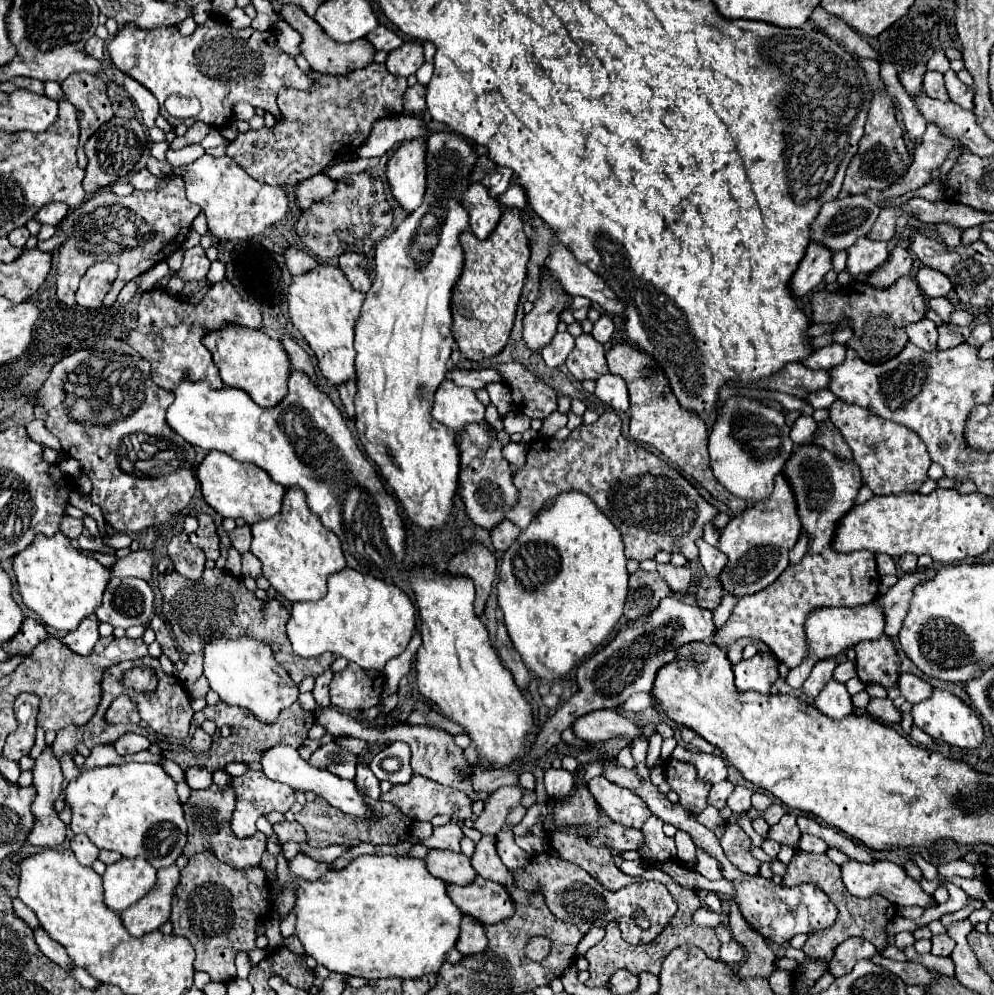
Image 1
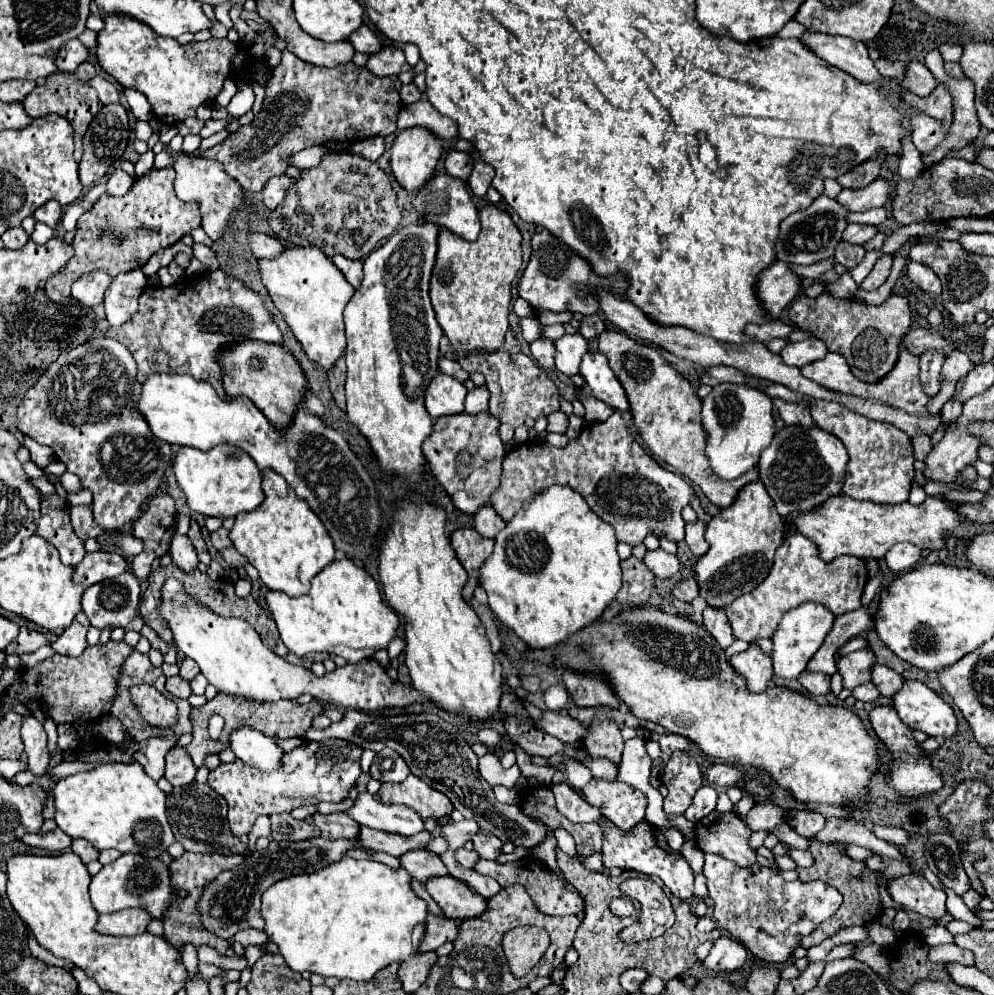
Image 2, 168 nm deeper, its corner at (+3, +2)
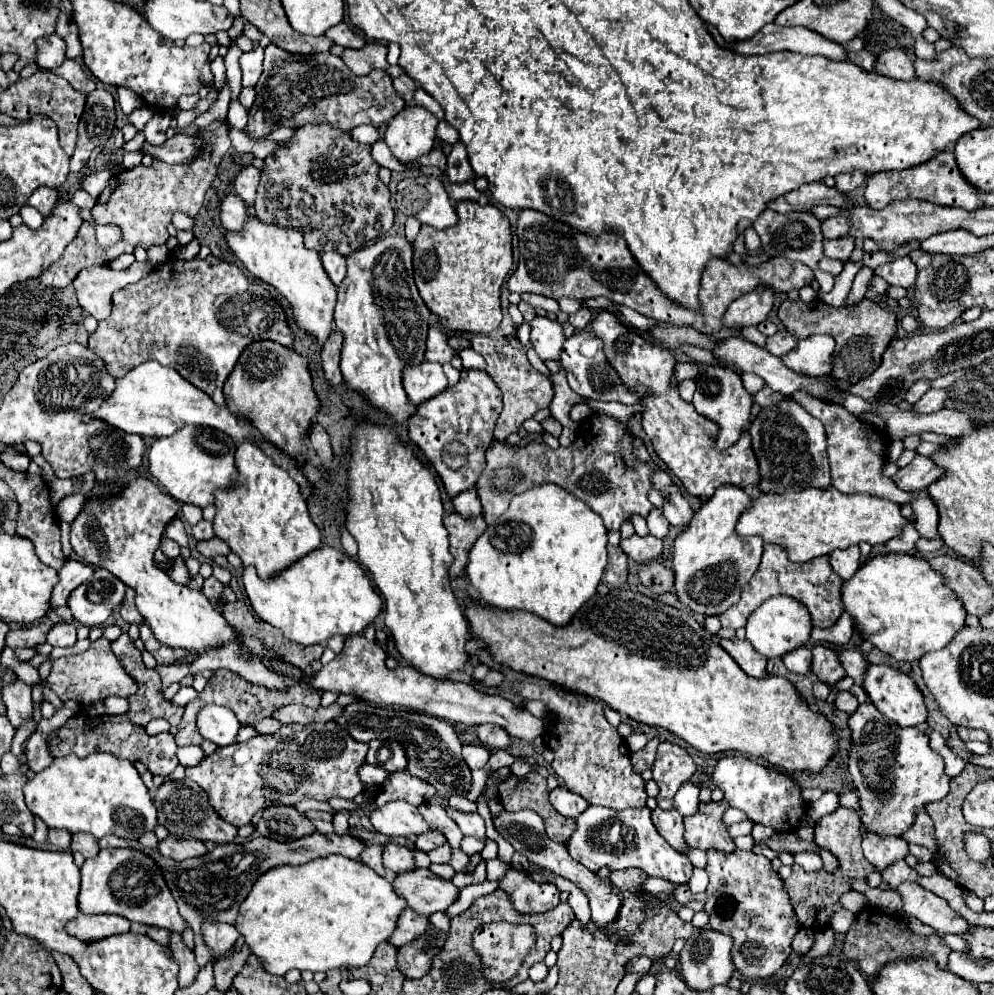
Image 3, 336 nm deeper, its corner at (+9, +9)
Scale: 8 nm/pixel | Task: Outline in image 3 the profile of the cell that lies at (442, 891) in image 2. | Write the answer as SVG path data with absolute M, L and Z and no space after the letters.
M430 870L402 872L394 878L392 886L394 892L406 900L406 906L422 916L432 916L438 910L446 910L460 892L450 880L438 878Z

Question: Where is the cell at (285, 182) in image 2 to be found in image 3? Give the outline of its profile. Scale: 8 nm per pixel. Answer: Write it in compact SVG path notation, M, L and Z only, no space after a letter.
M248 166L248 168L240 170L240 172L236 174L236 178L232 180L234 192L236 192L246 204L250 204L250 206L252 206L252 198L256 196L256 182L258 182L258 178L260 178L258 168Z

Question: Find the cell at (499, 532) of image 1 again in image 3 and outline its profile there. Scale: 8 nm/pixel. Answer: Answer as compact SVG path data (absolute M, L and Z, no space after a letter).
M468 488L468 490L460 492L458 496L454 496L452 498L452 504L454 504L454 510L458 514L462 514L464 518L474 518L474 516L480 516L482 514L480 500L478 500L474 488Z

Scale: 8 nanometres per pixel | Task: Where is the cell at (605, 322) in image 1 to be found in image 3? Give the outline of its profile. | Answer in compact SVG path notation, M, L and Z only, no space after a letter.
M580 308L578 312L574 312L574 314L570 314L568 316L568 322L576 328L576 330L584 330L588 324L590 324L590 320L592 320L592 312L588 310L588 308Z

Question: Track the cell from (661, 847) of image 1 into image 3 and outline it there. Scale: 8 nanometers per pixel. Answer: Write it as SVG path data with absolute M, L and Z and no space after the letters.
M562 786L550 792L550 802L562 816L568 816L568 818L578 818L578 814L582 814L588 808L588 802L584 798L580 798L578 794Z

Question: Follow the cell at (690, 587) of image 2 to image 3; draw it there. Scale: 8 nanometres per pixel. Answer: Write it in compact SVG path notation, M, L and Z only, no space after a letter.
M660 562L640 564L638 578L652 594L672 592L672 570L666 568L664 564L660 564Z

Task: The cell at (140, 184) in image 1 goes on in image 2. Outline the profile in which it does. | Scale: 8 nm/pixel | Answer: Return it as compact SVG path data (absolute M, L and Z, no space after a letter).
M116 169L112 175L110 175L110 179L108 179L108 193L110 195L124 195L124 193L128 193L130 189L132 189L132 185L136 183L136 175L134 177L130 177L126 171L122 171L122 169Z

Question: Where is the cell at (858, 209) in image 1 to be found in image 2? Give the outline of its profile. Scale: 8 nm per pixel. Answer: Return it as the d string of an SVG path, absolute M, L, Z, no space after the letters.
M820 195L808 209L802 209L800 213L786 217L786 221L782 221L782 225L780 225L780 235L776 241L778 261L810 265L810 263L818 263L826 257L832 257L838 243L842 241L844 229L848 227L848 221L846 221L848 215L850 215L850 211L842 203L838 203L836 199L830 199L826 195Z

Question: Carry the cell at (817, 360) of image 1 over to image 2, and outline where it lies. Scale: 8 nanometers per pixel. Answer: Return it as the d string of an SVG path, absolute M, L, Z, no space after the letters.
M806 339L806 341L798 341L798 343L788 343L780 357L786 365L792 365L792 367L804 367L808 363L814 363L818 359L824 359L828 353L828 347L822 339Z

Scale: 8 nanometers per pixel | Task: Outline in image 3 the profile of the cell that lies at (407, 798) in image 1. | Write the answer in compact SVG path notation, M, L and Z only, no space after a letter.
M396 772L384 782L376 796L376 804L384 806L390 800L406 800L412 806L420 806L434 798L434 794L436 788L428 786L428 782L420 782L420 778L412 778L408 772Z

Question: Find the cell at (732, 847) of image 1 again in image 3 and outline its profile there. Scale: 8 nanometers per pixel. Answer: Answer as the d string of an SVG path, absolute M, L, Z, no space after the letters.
M708 802L708 804L700 804L698 812L684 818L684 838L692 848L700 848L700 850L710 850L716 848L720 852L732 852L736 846L732 842L732 838L728 836L726 824L722 822L722 814L724 814L726 806L720 802Z

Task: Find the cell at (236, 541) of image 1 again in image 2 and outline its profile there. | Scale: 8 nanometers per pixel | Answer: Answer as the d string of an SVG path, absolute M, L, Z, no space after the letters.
M220 527L220 529L214 531L214 533L210 533L210 537L212 537L212 545L214 545L218 551L232 547L232 541L230 541L230 537L228 537L228 529L224 529L224 527Z

